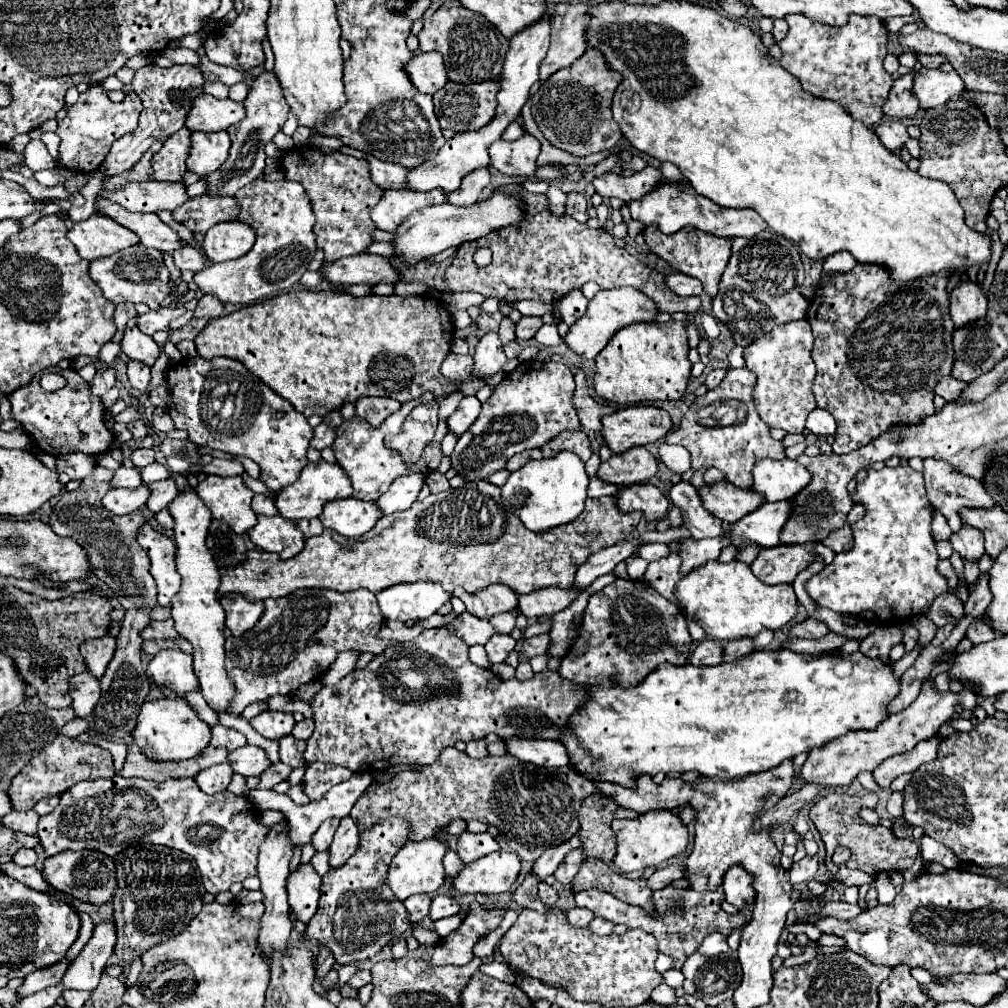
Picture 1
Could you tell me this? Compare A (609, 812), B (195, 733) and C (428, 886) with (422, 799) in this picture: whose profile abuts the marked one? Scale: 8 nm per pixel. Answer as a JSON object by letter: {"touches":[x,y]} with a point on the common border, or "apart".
{"A":{"touches":[580,808]},"B":"apart","C":{"touches":[422,840]}}

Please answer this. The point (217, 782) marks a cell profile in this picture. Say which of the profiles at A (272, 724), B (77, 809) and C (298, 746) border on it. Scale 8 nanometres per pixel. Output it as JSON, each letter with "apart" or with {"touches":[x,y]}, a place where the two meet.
{"A":"apart","B":{"touches":[203,790]},"C":"apart"}

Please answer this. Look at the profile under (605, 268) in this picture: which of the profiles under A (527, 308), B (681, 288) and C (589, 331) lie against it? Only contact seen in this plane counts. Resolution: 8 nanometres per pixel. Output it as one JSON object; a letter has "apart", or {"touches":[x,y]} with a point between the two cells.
{"A":{"touches":[534,300]},"B":{"touches":[676,292]},"C":{"touches":[637,290]}}

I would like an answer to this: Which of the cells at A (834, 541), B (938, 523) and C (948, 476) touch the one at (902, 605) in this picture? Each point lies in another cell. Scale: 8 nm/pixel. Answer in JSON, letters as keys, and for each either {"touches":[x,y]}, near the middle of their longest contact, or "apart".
{"A":{"touches":[853,541]},"B":{"touches":[931,527]},"C":{"touches":[925,492]}}

